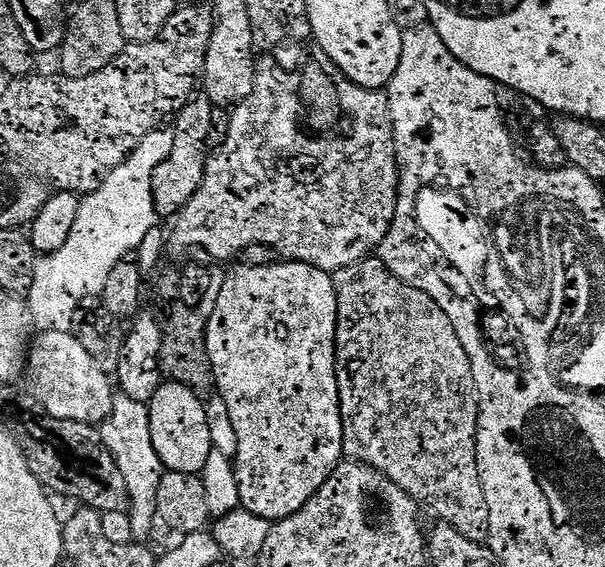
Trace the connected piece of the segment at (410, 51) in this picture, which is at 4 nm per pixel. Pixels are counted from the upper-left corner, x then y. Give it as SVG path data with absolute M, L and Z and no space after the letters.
M425 26L425 28L407 29L402 42L402 62L398 62L398 70L386 89L386 111L389 120L392 121L392 133L396 143L396 165L400 167L400 176L496 176L496 144L512 144L516 141L508 140L508 132L500 128L500 116L496 116L496 99L500 96L495 82L470 70L460 62L446 48L446 42L436 33L435 28Z

